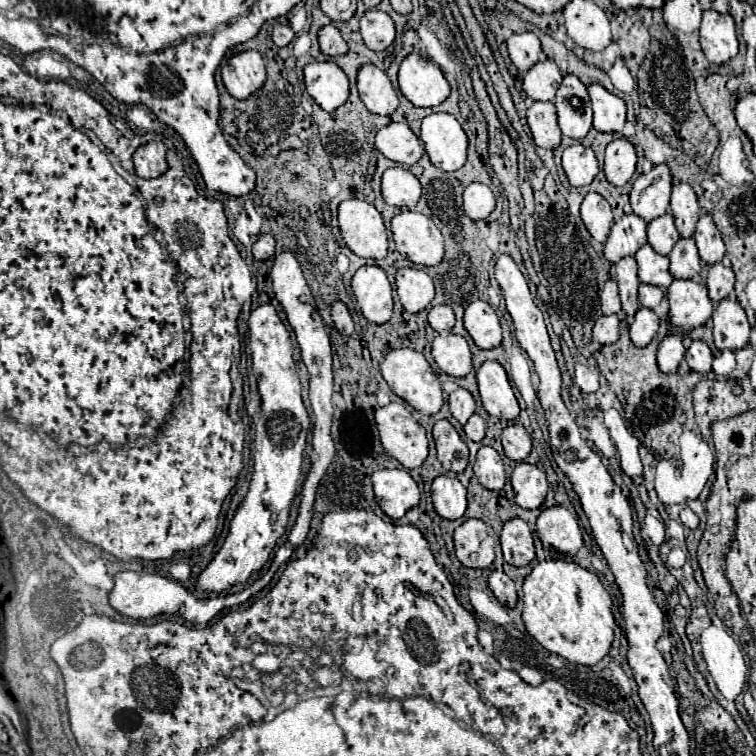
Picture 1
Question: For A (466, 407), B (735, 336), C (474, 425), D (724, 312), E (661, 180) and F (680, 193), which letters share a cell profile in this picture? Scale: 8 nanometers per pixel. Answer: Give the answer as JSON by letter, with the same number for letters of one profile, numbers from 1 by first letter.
{"A":1,"B":2,"C":3,"D":2,"E":4,"F":5}

